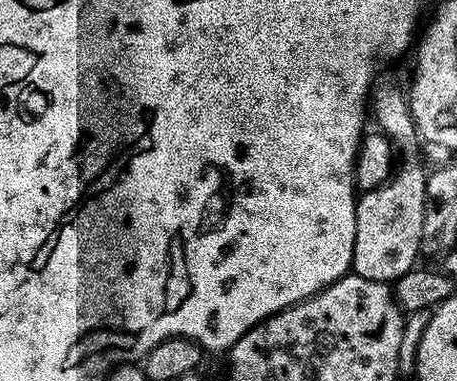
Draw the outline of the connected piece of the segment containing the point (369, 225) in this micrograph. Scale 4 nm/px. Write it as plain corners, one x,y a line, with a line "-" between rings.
410,158
399,165
390,179
375,190
365,191
356,202
356,240
354,241
353,273
364,276
364,280
376,280
393,284
400,276
415,269
417,258
420,258
422,245
420,232
424,228
424,200
426,199
427,171
418,167
418,162

